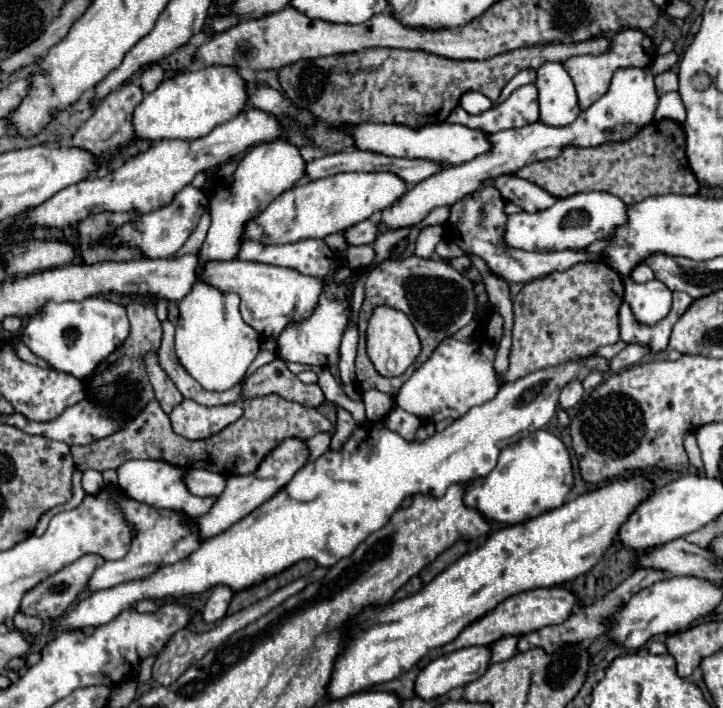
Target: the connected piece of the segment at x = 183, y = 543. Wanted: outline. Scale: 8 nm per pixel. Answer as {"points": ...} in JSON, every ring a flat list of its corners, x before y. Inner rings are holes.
{"points":[[127,496,121,500,121,508,123,508,123,514,127,516,127,522,133,524,135,528,131,550,127,552,125,558,115,562,105,562,103,568,97,568,95,576,91,576,91,584,89,584,91,590,107,590,129,580,147,578,163,566,171,566,179,560,185,560,189,554,193,554,201,546,197,524,177,510,159,510,143,502,131,500]]}

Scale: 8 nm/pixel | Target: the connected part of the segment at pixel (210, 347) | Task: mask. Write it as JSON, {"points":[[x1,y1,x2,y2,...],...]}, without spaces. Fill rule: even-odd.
{"points":[[197,282,181,302,169,304,169,320,177,330,175,352,179,362,205,390,223,392,239,384,261,348,261,334,245,324,239,314,239,296,223,294,203,282]]}

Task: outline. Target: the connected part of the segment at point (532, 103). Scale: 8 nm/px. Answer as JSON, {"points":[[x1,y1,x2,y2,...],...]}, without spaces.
{"points":[[527,84,517,88,505,102,499,106,493,106,477,116,465,112,461,106,457,106,447,122,463,124,463,126,481,126,487,132,499,132,509,128,521,128,527,124,533,124,539,120,539,104,537,104,537,88,535,84]]}

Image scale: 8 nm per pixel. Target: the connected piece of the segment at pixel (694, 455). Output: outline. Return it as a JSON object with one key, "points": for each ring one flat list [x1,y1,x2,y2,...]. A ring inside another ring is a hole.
{"points":[[687,432,685,434,685,450,687,450,687,456,689,456,689,462,699,470,699,474,703,472,703,460,701,460,701,452,699,452,699,446,695,442,695,434,693,432]]}

